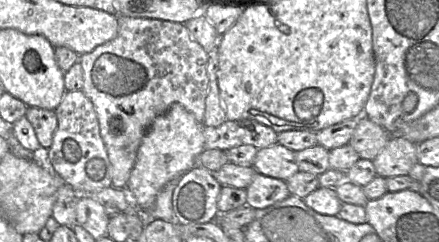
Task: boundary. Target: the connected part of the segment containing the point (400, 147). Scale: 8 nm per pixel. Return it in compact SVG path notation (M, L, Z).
M391 136L387 144L372 160L377 176L391 178L408 175L418 163L417 146L409 140Z

